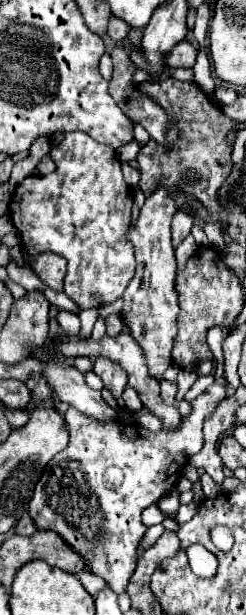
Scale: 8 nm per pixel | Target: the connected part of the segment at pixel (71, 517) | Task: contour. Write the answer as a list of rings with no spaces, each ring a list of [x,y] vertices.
[[[209,386],[201,396],[191,402],[191,414],[183,416],[177,428],[163,428],[159,432],[149,432],[135,422],[119,422],[119,418],[113,420],[113,424],[97,424],[97,420],[89,420],[89,416],[81,416],[81,412],[77,412],[75,408],[69,408],[65,414],[69,444],[45,466],[45,472],[37,482],[35,494],[29,502],[29,514],[35,520],[37,528],[55,530],[73,550],[77,550],[89,562],[93,574],[107,580],[109,588],[115,594],[125,592],[137,564],[137,544],[147,530],[141,522],[141,512],[147,506],[159,502],[175,488],[179,478],[185,474],[189,458],[197,454],[203,446],[201,428],[205,416],[209,416],[215,410],[217,402],[223,398],[223,386]]]

